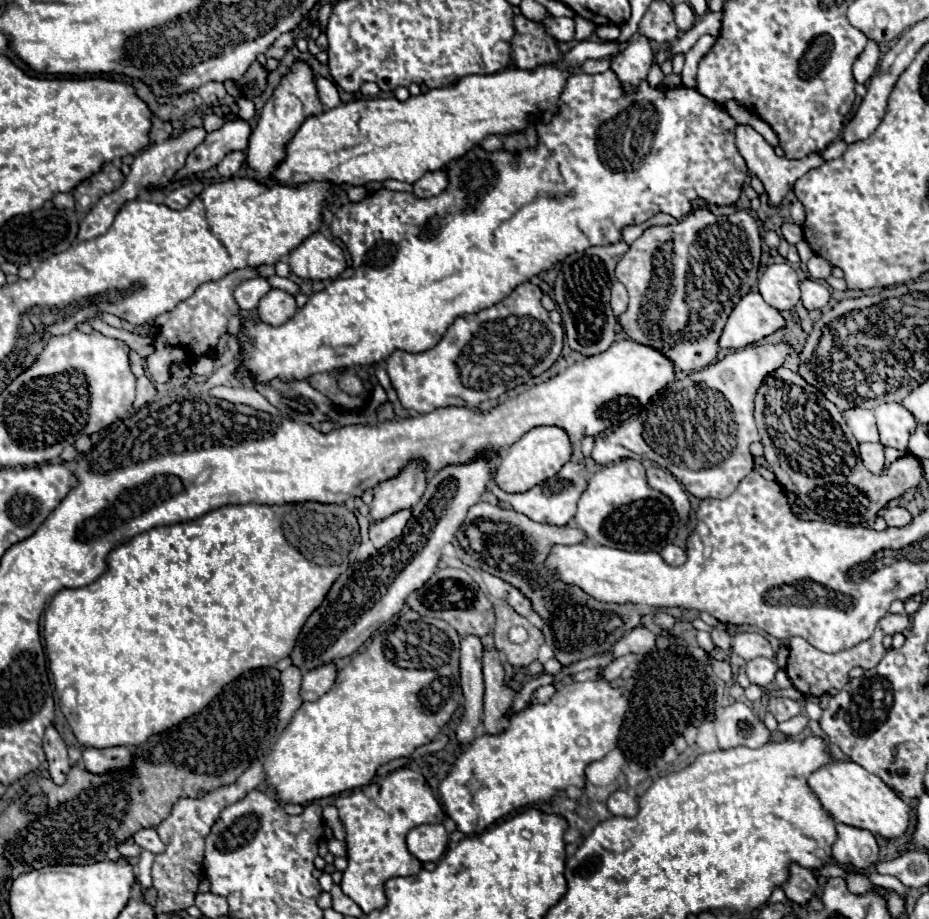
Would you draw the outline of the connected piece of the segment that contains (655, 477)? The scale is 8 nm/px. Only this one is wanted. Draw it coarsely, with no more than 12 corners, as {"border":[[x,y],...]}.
{"border":[[660,466],[646,470],[650,486],[672,500],[686,524],[690,500],[678,480]]}

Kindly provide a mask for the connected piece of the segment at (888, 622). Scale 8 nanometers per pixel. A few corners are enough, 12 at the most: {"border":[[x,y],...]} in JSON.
{"border":[[886,614],[874,634],[826,654],[790,638],[786,672],[802,694],[844,688],[854,666],[874,668],[882,638],[910,628],[906,614]]}

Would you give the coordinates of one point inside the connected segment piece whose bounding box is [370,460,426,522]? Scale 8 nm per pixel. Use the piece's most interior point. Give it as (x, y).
(404, 490)

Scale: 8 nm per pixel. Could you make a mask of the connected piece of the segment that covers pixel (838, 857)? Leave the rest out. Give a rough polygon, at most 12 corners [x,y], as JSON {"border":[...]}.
{"border":[[836,824],[832,856],[866,870],[878,860],[872,832]]}

